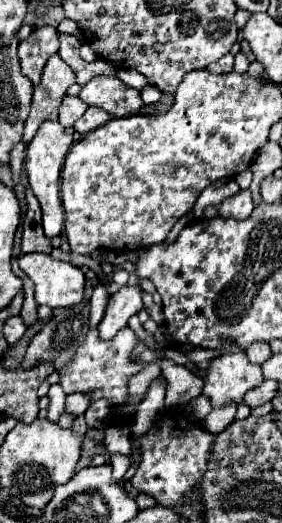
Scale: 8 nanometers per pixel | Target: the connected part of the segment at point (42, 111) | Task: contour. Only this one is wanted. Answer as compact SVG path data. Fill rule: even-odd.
M52 55L44 67L40 87L34 87L30 117L24 127L24 143L32 141L44 121L58 121L58 107L72 83L76 83L76 75L70 65L66 65L58 55Z

